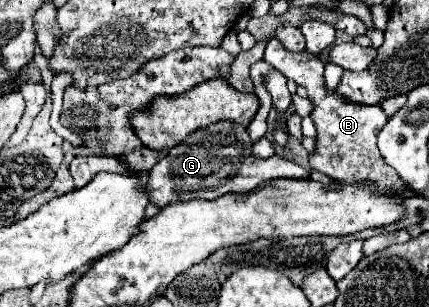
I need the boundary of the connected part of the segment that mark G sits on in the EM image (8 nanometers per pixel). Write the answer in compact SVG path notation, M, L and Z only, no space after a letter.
M228 121L212 123L206 129L192 133L184 143L172 147L168 157L158 161L146 189L150 189L150 203L166 207L176 201L192 199L218 199L228 193L246 193L268 179L310 179L310 169L304 169L284 157L256 159L250 153L250 137L246 127Z

